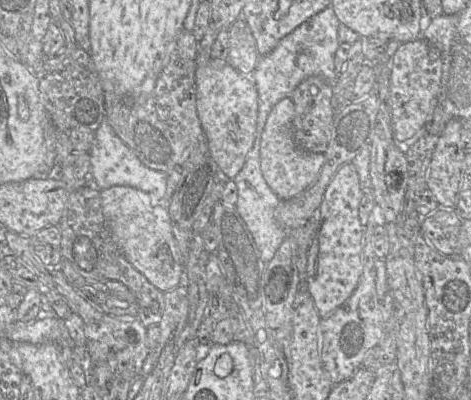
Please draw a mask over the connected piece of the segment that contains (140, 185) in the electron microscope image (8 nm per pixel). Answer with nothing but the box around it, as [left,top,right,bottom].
[89,121,167,207]

